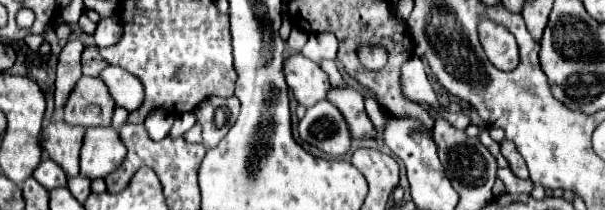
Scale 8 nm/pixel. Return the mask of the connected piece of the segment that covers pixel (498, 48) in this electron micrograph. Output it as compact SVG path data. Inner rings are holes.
M481 21L479 25L481 45L489 61L502 71L510 71L519 65L517 41L503 25L493 25L493 21Z

